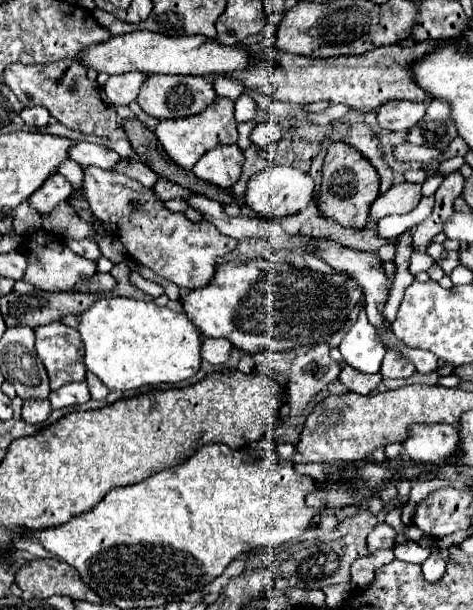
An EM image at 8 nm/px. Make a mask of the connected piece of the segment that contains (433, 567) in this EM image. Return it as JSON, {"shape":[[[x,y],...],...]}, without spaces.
{"shape":[[[427,546],[427,548],[431,550],[431,556],[429,556],[421,566],[423,566],[425,580],[435,582],[437,578],[443,576],[443,572],[445,572],[445,562],[443,562],[443,558],[439,558],[439,554],[437,554],[437,548],[439,548],[439,546]]]}

